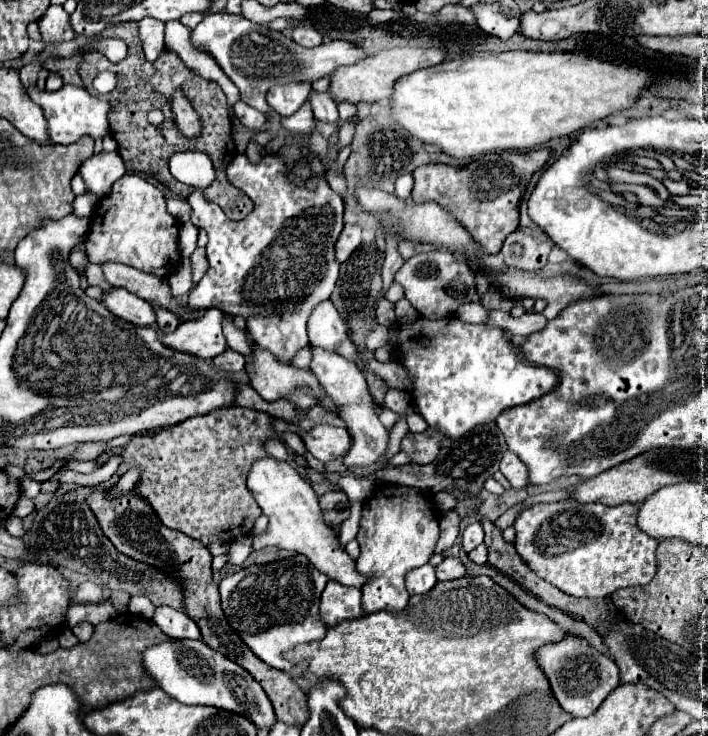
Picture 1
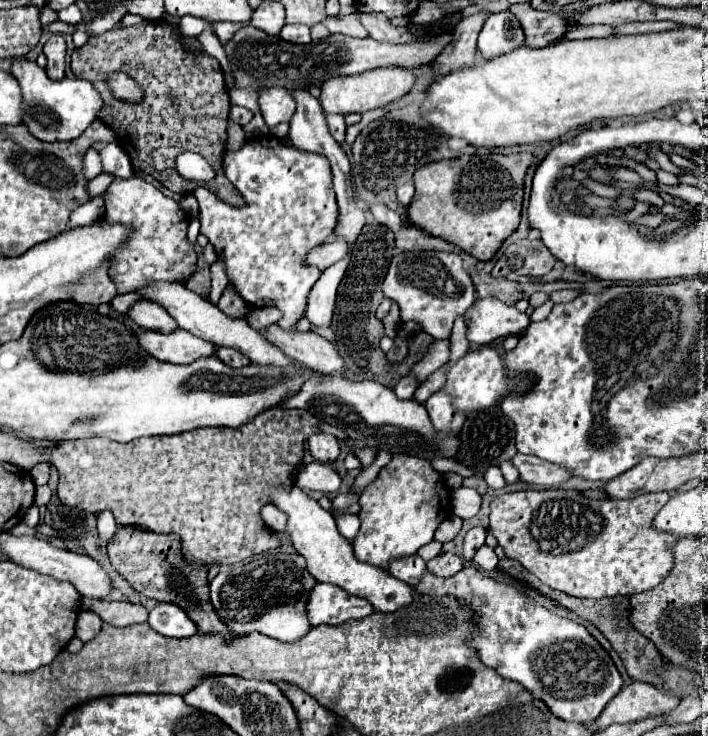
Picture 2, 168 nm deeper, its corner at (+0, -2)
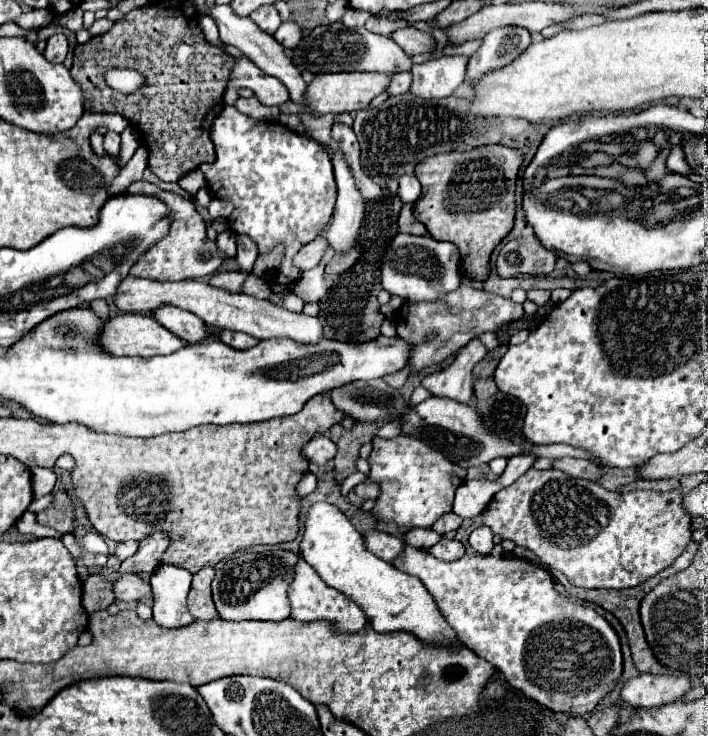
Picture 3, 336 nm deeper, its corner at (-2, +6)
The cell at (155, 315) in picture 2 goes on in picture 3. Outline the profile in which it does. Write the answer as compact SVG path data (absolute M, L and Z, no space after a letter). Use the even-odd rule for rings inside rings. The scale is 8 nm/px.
M161 306L161 310L155 310L153 316L161 326L165 326L187 344L199 344L211 336L207 324L195 314L189 314L187 310L177 310L175 306Z

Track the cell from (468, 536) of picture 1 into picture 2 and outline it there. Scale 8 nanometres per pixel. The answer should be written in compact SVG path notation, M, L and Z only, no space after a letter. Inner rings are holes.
M471 528L467 534L465 534L465 540L463 540L463 556L465 560L471 560L475 550L481 548L485 544L485 534L487 530L485 528Z

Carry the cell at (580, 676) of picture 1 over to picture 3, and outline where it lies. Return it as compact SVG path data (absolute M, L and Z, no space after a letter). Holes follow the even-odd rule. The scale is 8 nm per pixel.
M405 546L393 560L401 572L417 576L433 594L439 610L457 632L459 640L475 654L485 658L497 672L521 694L533 698L551 712L587 714L615 688L623 672L621 642L615 628L593 608L573 602L555 590L555 580L539 564L515 556L481 556L465 554L457 562L445 562L431 556L429 550Z

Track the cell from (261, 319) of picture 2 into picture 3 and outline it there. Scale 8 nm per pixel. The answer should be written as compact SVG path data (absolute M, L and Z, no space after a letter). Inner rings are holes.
M271 294L269 300L271 300L273 304L279 304L279 306L283 306L283 308L287 308L287 310L293 310L293 312L301 312L303 306L305 306L305 300L303 300L301 296L297 296L297 294L289 294L289 296L285 296L285 298L279 298L277 294Z

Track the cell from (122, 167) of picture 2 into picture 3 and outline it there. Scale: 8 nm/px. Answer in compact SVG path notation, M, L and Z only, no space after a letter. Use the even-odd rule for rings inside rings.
M107 130L107 132L105 132L105 142L103 142L105 152L111 154L111 156L117 156L117 154L119 154L119 144L121 144L121 136L119 136L117 132Z

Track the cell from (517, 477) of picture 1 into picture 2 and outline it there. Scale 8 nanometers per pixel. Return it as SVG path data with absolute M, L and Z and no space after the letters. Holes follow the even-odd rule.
M515 454L515 458L511 462L519 470L519 480L525 484L553 486L553 484L561 484L563 480L567 480L571 476L571 474L567 474L567 470L559 470L557 466L551 466L549 462L543 462L535 456Z

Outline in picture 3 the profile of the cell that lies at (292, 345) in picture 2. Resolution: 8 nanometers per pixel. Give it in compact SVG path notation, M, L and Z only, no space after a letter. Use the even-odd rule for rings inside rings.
M127 276L121 280L115 292L115 306L123 312L155 312L157 308L169 304L177 306L181 310L189 310L203 318L213 328L227 328L233 332L245 332L249 336L255 336L257 340L267 338L291 338L295 342L315 344L323 336L323 326L317 318L307 314L295 314L289 312L277 304L271 304L269 300L259 300L247 294L229 294L225 290L213 290L209 284L197 282L197 280L181 280L181 282L157 282L137 276Z

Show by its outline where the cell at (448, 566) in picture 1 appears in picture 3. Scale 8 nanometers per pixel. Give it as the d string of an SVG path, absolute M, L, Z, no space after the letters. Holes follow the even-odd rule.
M441 538L431 550L429 550L435 558L439 560L457 560L465 554L465 548L459 540L451 540L451 538Z

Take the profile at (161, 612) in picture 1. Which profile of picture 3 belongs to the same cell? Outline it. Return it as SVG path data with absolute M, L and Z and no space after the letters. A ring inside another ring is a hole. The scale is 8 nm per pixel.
M161 564L153 574L151 574L151 586L153 586L153 594L155 594L155 602L153 602L153 620L163 626L163 628L179 628L179 626L187 626L193 622L187 606L185 606L185 596L189 592L191 586L191 572L187 572L185 568L177 568L171 564Z

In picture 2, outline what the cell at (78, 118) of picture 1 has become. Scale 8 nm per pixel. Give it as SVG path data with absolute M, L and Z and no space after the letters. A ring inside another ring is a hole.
M17 60L11 68L11 74L21 82L21 90L25 96L23 124L35 138L45 142L69 142L79 138L85 132L85 128L97 120L103 100L87 80L63 78L59 82L53 82L47 78L43 68L27 60Z

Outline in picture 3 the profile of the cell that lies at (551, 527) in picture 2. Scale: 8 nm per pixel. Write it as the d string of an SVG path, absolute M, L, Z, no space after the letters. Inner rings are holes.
M529 468L511 486L497 492L483 510L483 526L501 538L513 540L517 546L527 546L547 570L561 570L573 586L581 588L633 588L669 568L691 540L691 516L681 504L681 488L671 492L633 490L619 494L555 468Z

